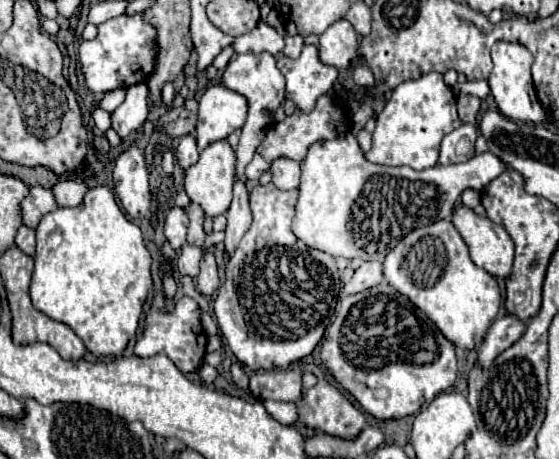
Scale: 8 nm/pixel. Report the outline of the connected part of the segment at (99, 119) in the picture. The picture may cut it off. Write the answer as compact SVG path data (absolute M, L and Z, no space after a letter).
M96 105L92 109L92 119L94 119L94 123L96 123L96 127L100 131L108 131L110 129L110 113L106 109L102 109L100 105Z

